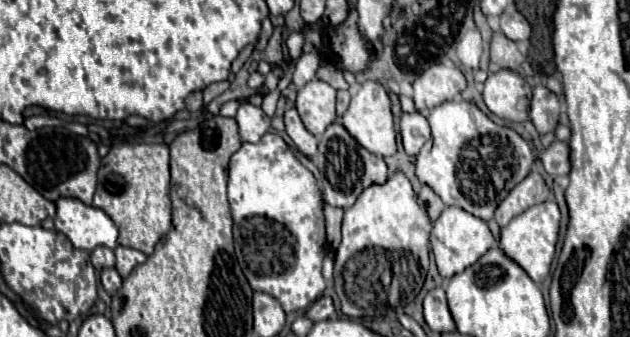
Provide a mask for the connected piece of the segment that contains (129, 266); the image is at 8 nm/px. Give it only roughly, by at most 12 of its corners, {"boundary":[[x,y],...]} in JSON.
{"boundary":[[117,246],[117,272],[121,278],[145,262],[145,254]]}

